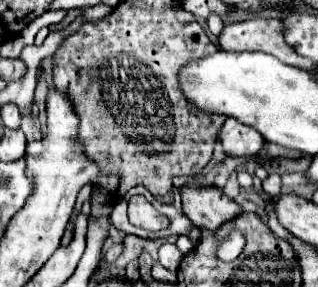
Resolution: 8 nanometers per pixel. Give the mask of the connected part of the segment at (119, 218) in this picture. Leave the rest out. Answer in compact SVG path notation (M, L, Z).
M128 194L126 196L122 196L118 202L116 202L116 206L114 206L114 212L112 212L112 216L110 216L110 220L114 222L114 226L116 228L120 228L120 230L124 230L124 232L128 232L128 234L132 234L134 232L134 226L128 222L128 216L126 216L126 204L128 204Z

